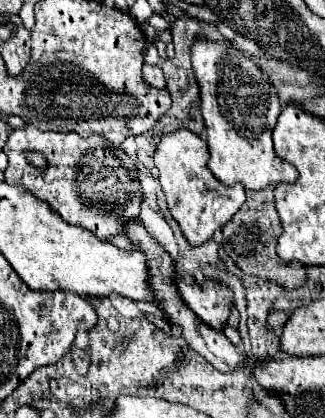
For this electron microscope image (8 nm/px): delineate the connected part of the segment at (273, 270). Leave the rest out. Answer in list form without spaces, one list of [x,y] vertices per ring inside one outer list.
[[[265,187],[261,191],[247,191],[247,199],[241,209],[223,227],[223,249],[235,261],[235,265],[247,273],[261,279],[277,281],[285,289],[297,289],[305,285],[305,265],[287,263],[277,255],[277,239],[281,235],[281,219],[273,205],[273,189]]]

